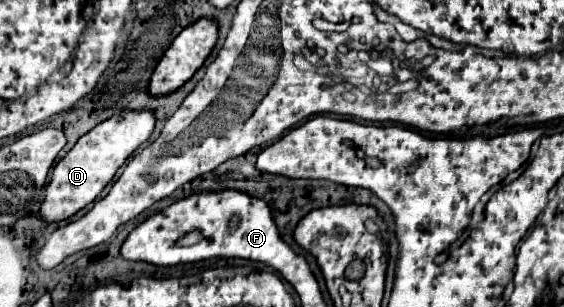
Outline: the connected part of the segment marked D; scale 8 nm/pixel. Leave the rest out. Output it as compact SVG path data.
M138 110L138 112L126 112L124 116L112 116L98 126L94 126L90 132L86 132L76 146L54 166L54 174L50 184L44 192L44 202L40 208L40 216L46 222L58 222L64 218L70 218L90 202L106 188L106 184L114 178L116 170L134 154L136 148L140 148L150 134L154 132L156 116L150 110Z

